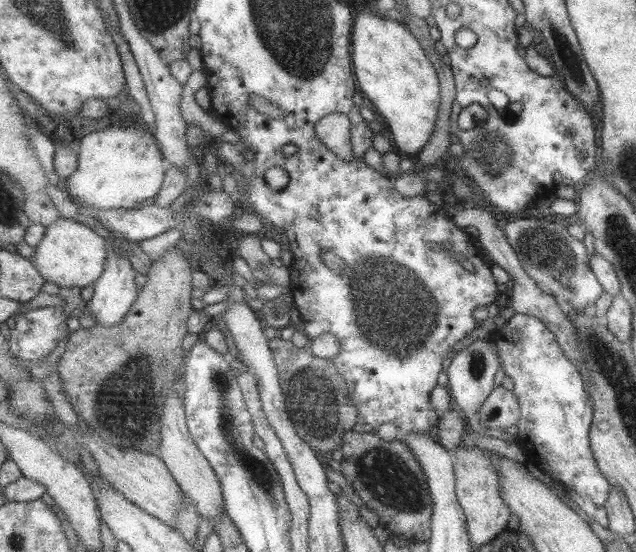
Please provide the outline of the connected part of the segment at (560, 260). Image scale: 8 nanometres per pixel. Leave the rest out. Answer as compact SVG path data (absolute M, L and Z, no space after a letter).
M532 214L532 217L519 217L513 222L509 221L502 229L522 269L546 294L556 297L562 305L569 304L576 314L583 313L588 302L597 300L602 286L589 268L589 256L582 241L575 240L566 226Z

